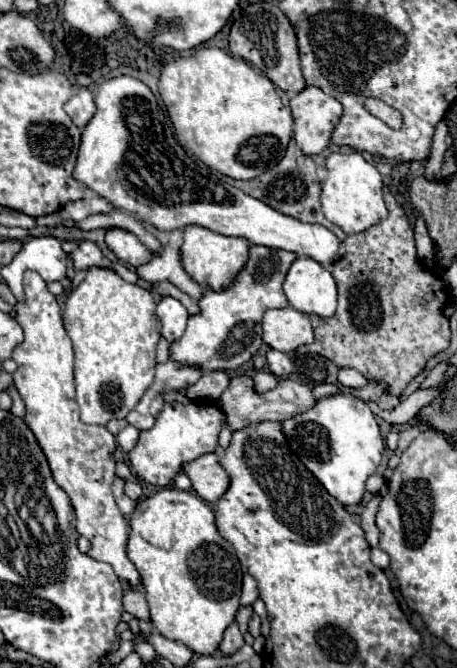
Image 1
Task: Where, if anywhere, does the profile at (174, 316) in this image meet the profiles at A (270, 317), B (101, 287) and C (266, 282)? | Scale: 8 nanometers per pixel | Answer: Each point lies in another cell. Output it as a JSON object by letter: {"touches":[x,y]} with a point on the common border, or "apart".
{"A":"apart","B":{"touches":[158,317]},"C":{"touches":[183,333]}}

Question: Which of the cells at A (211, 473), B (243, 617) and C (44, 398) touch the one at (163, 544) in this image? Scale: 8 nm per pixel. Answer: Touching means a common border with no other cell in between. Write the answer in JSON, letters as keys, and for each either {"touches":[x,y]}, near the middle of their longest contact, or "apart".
{"A":{"touches":[202,498]},"B":{"touches":[236,612]},"C":{"touches":[128,555]}}

